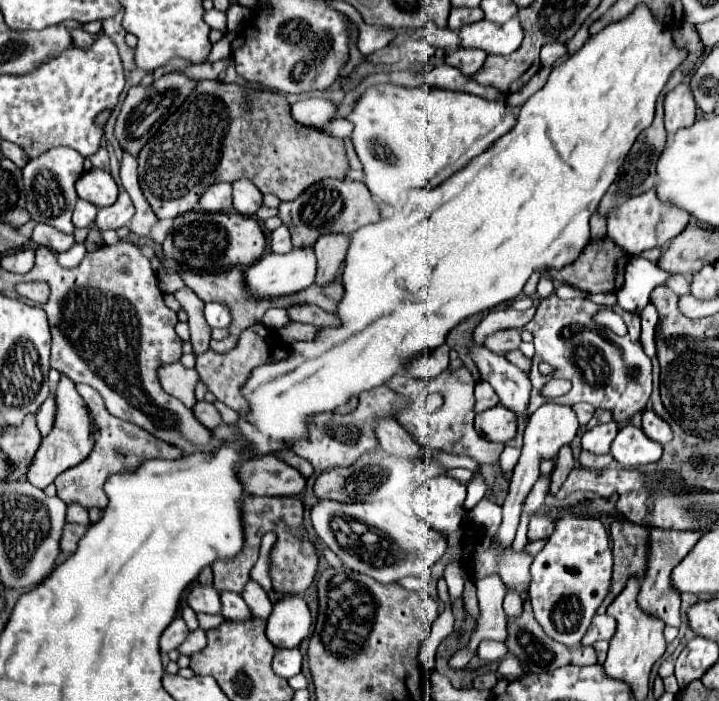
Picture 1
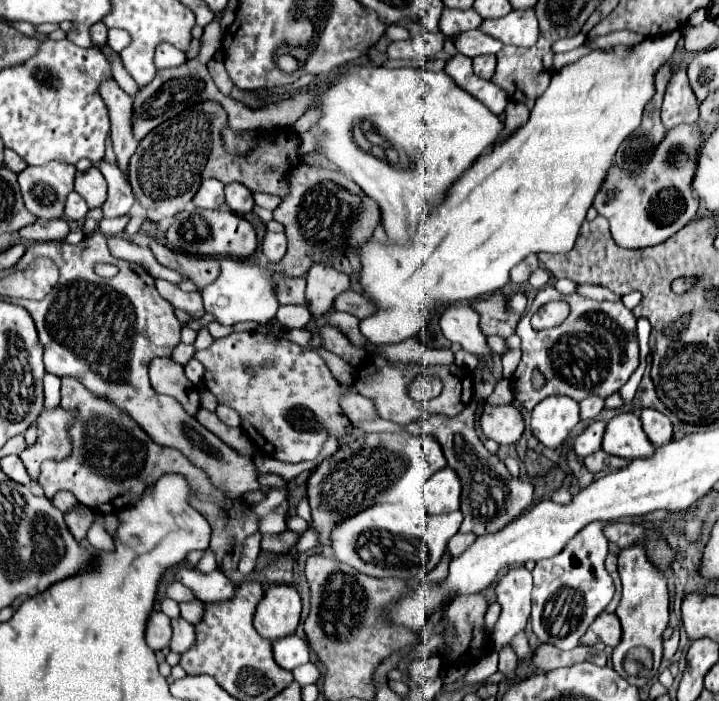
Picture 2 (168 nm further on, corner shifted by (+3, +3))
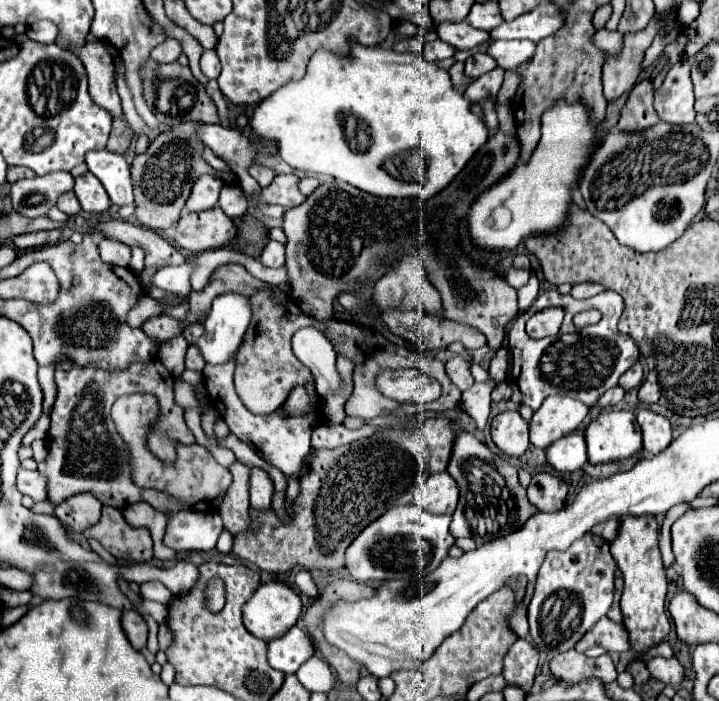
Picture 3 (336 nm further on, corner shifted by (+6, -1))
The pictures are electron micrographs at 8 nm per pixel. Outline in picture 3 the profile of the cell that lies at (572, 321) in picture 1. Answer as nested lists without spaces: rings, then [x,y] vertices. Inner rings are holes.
[[[605,291],[601,295],[589,297],[589,299],[575,299],[571,295],[561,295],[561,293],[543,293],[535,299],[535,303],[529,307],[529,311],[521,313],[511,331],[509,331],[509,349],[513,353],[513,371],[511,371],[511,383],[513,391],[519,391],[517,403],[527,405],[533,411],[539,409],[539,405],[549,397],[549,395],[569,395],[571,399],[583,401],[587,405],[593,405],[607,389],[615,387],[619,377],[639,361],[639,347],[629,335],[623,335],[617,329],[617,321],[625,309],[625,303],[621,295],[615,291]],[[561,305],[565,307],[565,321],[555,337],[547,339],[531,339],[525,333],[525,323],[527,319],[535,313],[541,311],[543,307],[553,307]],[[587,309],[597,309],[601,311],[601,321],[595,323],[595,333],[579,333],[579,339],[559,339],[565,333],[575,333],[573,325],[573,315],[579,311]]]

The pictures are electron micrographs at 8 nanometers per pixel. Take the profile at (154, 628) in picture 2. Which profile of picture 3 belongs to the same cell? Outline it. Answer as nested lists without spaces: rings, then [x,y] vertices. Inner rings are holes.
[[[131,609],[131,611],[123,611],[121,623],[123,623],[123,629],[125,629],[131,645],[137,651],[141,651],[147,645],[147,637],[149,637],[149,627],[147,627],[145,619],[137,611]]]

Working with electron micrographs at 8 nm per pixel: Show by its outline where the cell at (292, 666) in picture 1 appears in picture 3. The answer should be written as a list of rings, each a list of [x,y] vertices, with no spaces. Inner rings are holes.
[[[291,627],[283,637],[269,641],[269,665],[283,673],[295,673],[301,663],[305,663],[315,653],[309,635],[299,629]]]

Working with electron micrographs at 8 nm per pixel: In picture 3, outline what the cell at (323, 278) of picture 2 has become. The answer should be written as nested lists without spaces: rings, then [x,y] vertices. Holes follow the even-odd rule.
[[[313,325],[299,329],[293,335],[293,353],[313,373],[321,397],[339,395],[343,391],[343,381],[335,367],[333,343],[321,333],[321,329]]]

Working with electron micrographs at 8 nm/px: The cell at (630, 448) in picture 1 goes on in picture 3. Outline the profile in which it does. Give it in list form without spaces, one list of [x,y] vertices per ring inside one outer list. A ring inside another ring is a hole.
[[[603,411],[585,429],[589,463],[607,463],[633,457],[643,451],[635,413]]]

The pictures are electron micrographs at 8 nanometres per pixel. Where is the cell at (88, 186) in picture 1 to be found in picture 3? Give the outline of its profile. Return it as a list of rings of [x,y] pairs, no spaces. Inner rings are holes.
[[[93,173],[77,177],[73,191],[85,213],[105,213],[111,205],[109,197],[105,195],[105,189],[101,187],[101,181],[97,181]]]

